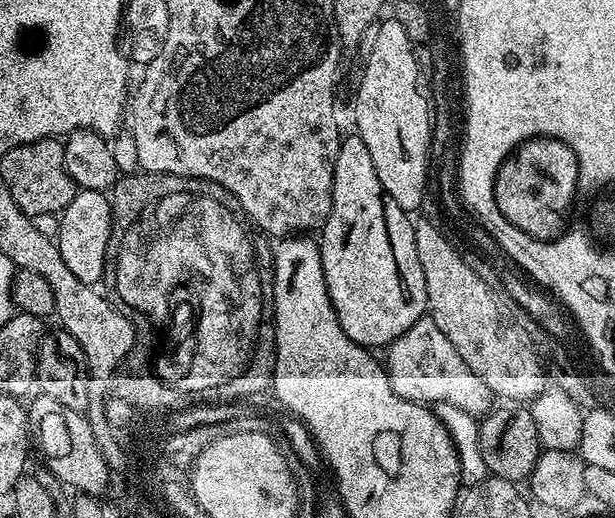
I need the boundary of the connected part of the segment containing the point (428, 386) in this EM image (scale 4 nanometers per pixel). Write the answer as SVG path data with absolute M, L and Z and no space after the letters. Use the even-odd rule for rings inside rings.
M430 318L419 319L415 326L403 330L403 334L388 345L385 354L383 367L389 374L391 390L395 390L399 398L426 406L459 406L459 410L467 410L467 414L478 418L484 417L494 407L495 397L487 383L472 373L455 346Z

